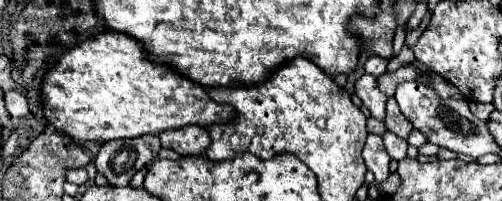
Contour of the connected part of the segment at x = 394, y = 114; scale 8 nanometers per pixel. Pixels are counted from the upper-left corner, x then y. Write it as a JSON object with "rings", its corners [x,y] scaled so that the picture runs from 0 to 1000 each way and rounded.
{"rings":[[[777,483],[773,493],[773,512],[769,512],[769,592],[765,592],[765,612],[769,612],[769,642],[777,652],[785,652],[785,662],[793,662],[797,682],[813,682],[813,662],[821,652],[821,612],[797,562],[797,542],[793,542],[793,512],[789,512],[789,493],[785,483]]]}

